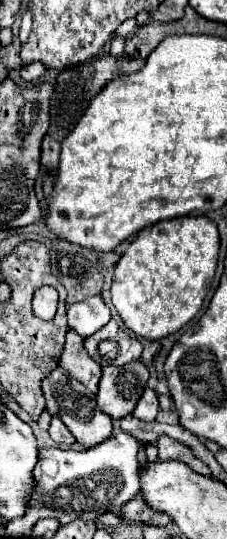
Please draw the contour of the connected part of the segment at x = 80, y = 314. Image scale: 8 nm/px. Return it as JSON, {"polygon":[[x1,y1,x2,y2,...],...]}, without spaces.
{"polygon":[[92,296,68,308,68,326,80,332,82,338,92,336,96,330,106,326,108,320,110,320,110,310,100,296]]}

